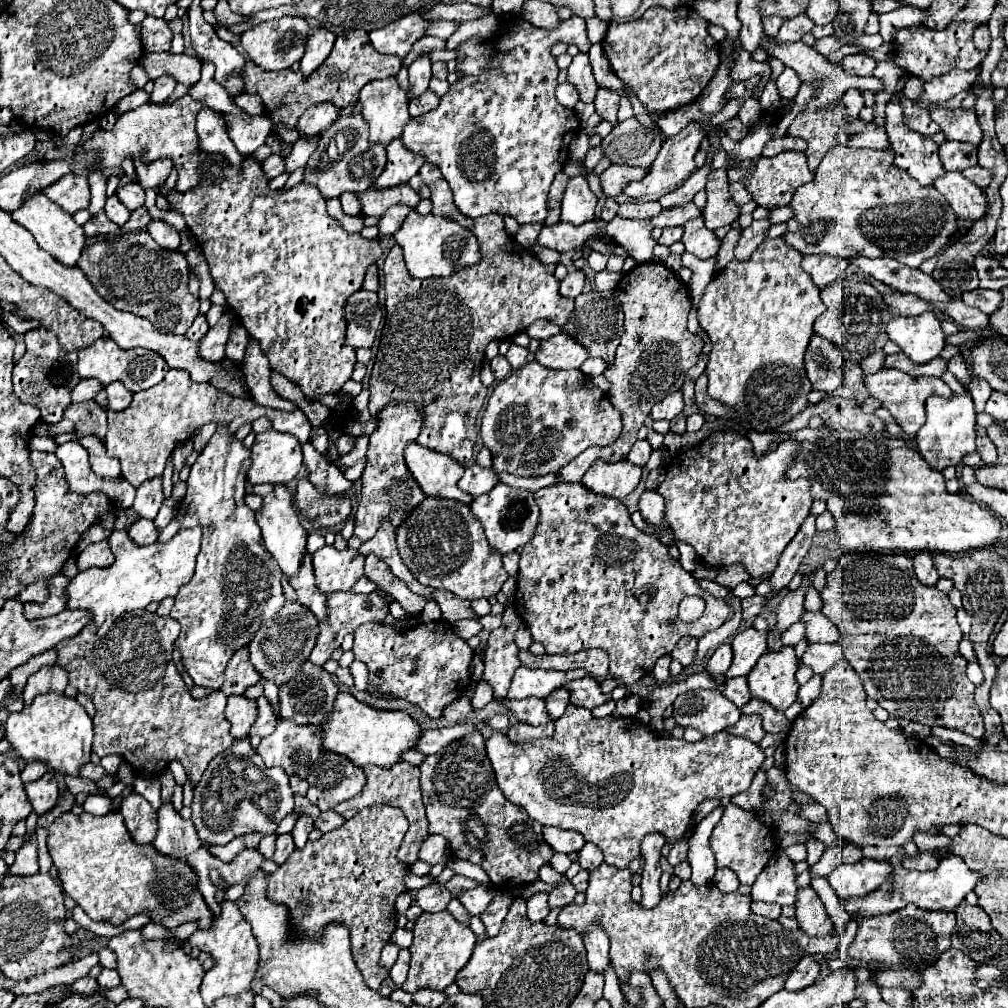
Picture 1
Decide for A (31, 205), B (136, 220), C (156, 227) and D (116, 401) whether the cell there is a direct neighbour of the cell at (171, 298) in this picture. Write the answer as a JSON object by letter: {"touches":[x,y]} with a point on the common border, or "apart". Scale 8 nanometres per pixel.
{"A":{"touches":[80,257]},"B":{"touches":[134,231]},"C":{"touches":[159,244]},"D":"apart"}

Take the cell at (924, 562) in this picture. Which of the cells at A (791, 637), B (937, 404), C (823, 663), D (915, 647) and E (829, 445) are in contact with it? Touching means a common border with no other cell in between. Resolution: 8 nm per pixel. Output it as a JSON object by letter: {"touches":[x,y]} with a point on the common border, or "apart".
{"A":"apart","B":"apart","C":"apart","D":{"touches":[917,576]},"E":{"touches":[922,552]}}

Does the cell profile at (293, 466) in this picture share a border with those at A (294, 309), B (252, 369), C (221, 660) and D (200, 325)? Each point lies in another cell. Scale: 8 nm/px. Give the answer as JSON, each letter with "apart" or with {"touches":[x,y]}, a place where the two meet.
{"A":"apart","B":"apart","C":{"touches":[248,465]},"D":"apart"}

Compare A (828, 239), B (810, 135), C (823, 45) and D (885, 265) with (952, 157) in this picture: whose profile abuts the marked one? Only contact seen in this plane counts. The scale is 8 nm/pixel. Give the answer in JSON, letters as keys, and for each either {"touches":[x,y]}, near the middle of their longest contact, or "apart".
{"A":"apart","B":"apart","C":"apart","D":"apart"}

